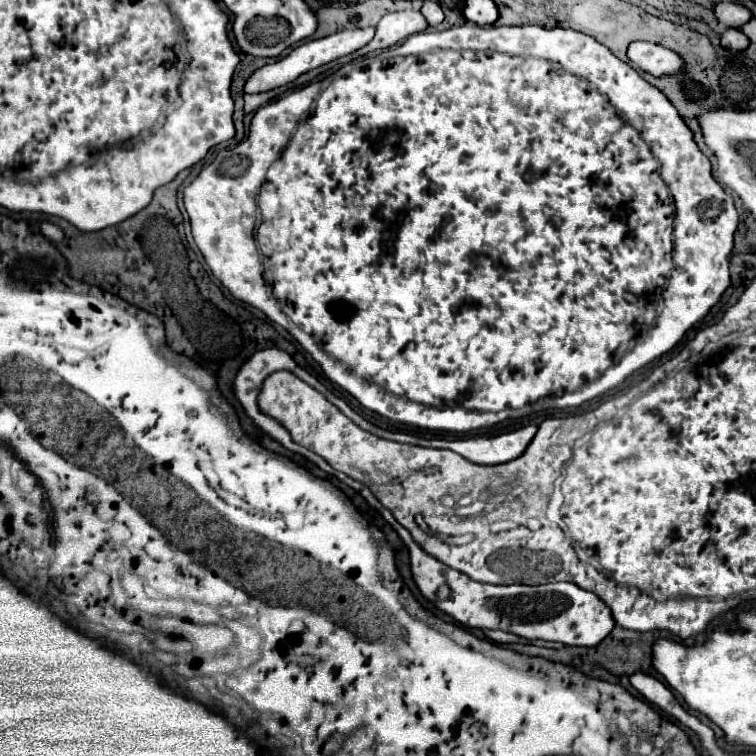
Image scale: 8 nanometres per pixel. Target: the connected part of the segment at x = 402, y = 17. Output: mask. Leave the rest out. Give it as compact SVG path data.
M397 11L397 13L389 13L385 15L379 25L377 25L377 33L373 37L371 43L367 43L363 49L359 49L347 56L333 61L331 65L342 66L347 64L358 57L365 56L371 51L377 49L387 49L397 45L399 41L407 39L409 35L421 33L427 29L427 23L423 19L423 15L419 11Z

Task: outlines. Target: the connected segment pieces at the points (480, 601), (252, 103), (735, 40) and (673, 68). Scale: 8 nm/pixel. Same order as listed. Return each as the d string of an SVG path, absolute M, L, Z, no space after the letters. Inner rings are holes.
M351 479L351 489L357 493L363 491L363 499L377 511L381 511L383 519L393 525L393 529L399 533L403 543L409 549L409 563L411 563L411 575L415 585L419 587L421 595L431 601L437 609L445 611L459 623L467 627L477 629L501 629L507 633L515 633L525 639L543 639L543 641L557 641L563 645L579 645L579 647L595 647L599 645L615 627L611 609L595 597L591 591L585 591L577 587L575 583L549 583L549 585L489 585L469 579L467 575L443 565L435 557L427 555L407 531L399 523L395 523L395 517L381 507L381 503L375 499L375 495L359 481ZM441 587L447 587L451 593L441 593Z
M271 91L267 93L259 93L259 95L245 95L245 113L253 113L257 111L261 105L271 101Z
M727 29L721 35L721 47L729 49L729 51L745 51L747 45L749 45L749 41L739 29Z
M635 41L629 45L627 57L641 67L643 71L661 77L661 75L673 75L683 67L683 59L673 53L671 49L665 49L657 43L647 43L647 41Z

